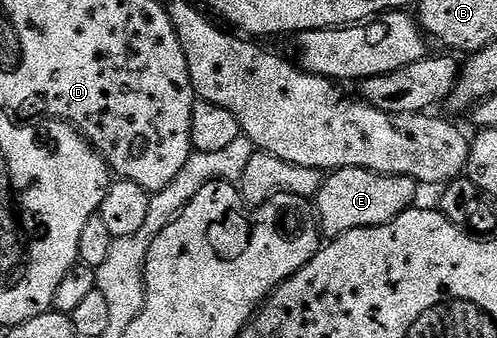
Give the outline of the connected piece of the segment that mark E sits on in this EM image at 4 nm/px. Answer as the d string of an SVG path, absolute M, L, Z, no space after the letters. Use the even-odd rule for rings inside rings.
M342 167L339 171L333 171L323 176L320 189L314 196L314 210L319 230L325 236L335 237L350 229L386 225L417 202L416 191L418 191L418 185L410 177L379 175L376 171L367 171L361 167Z

